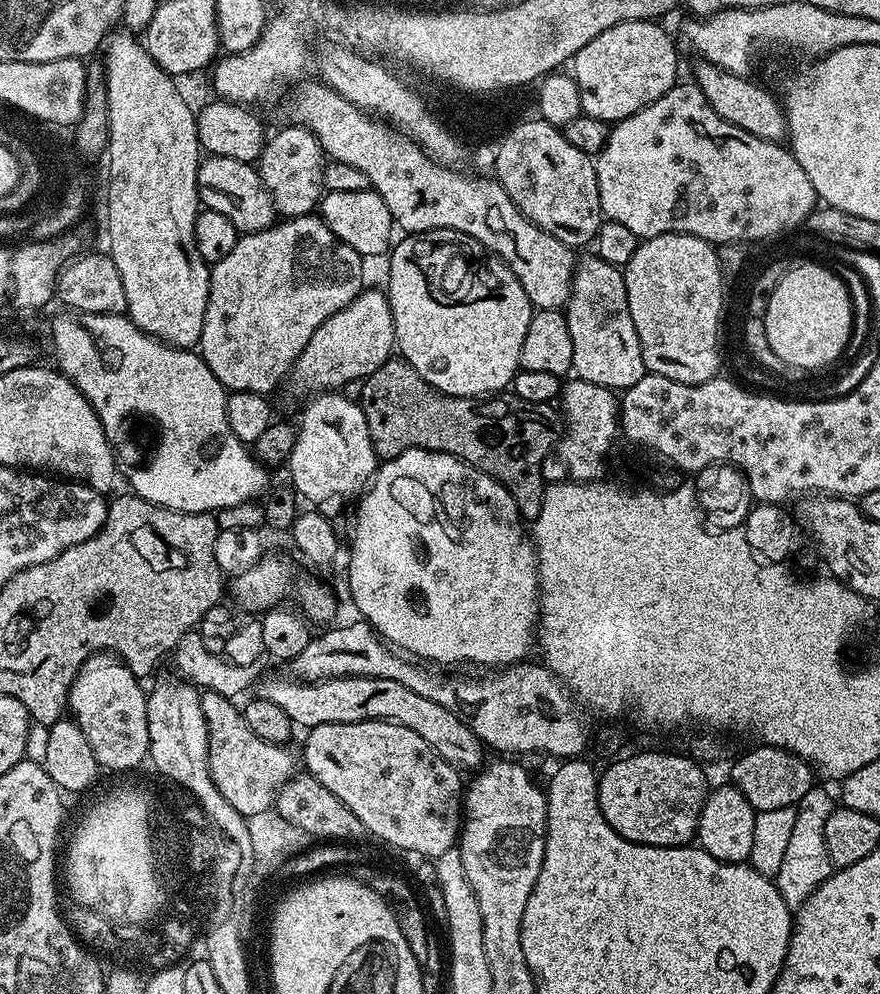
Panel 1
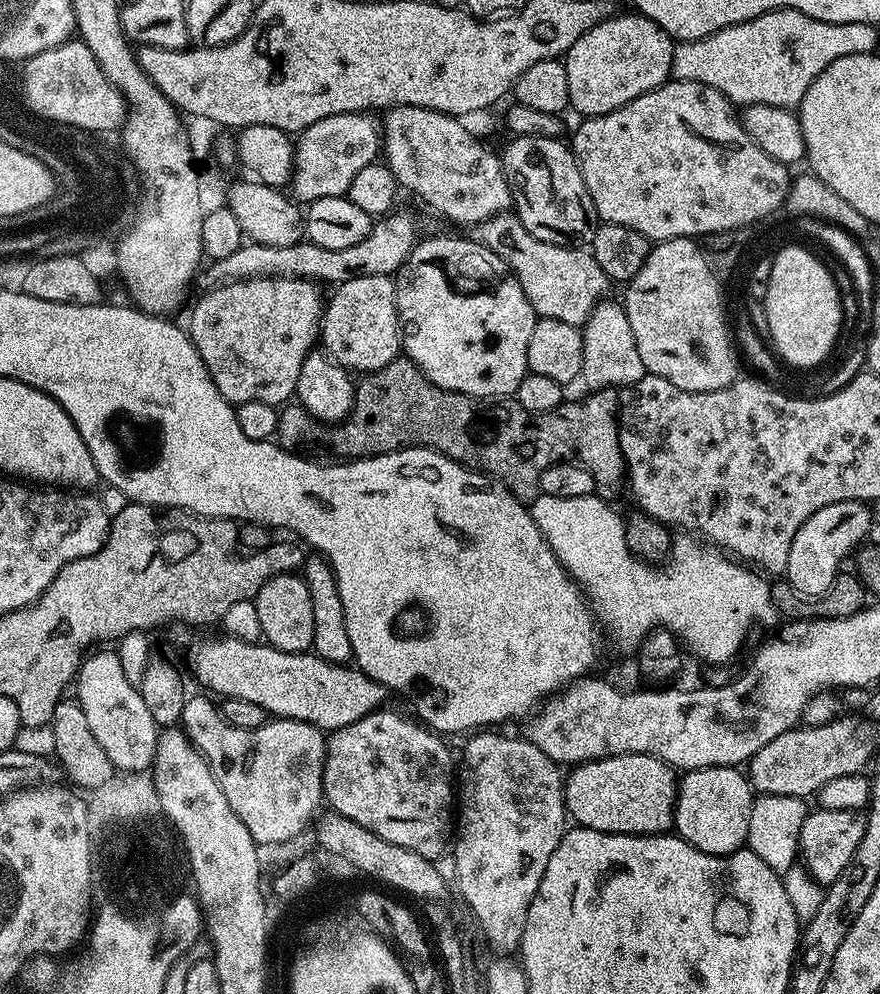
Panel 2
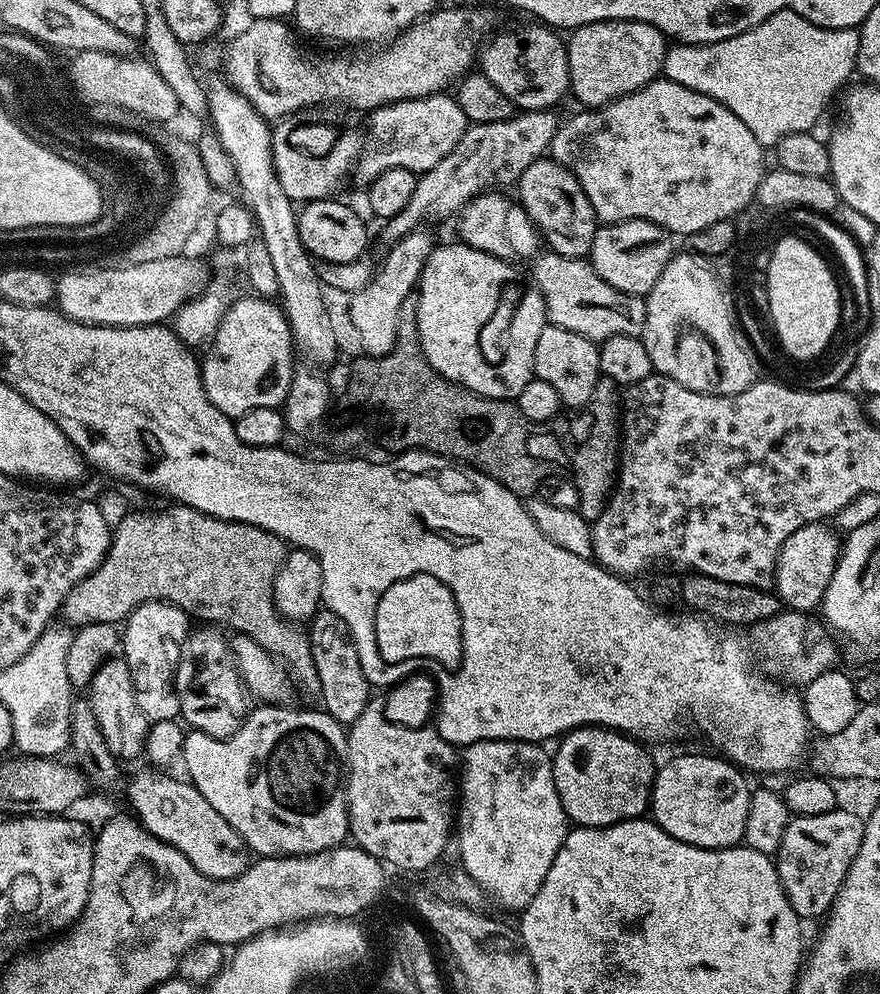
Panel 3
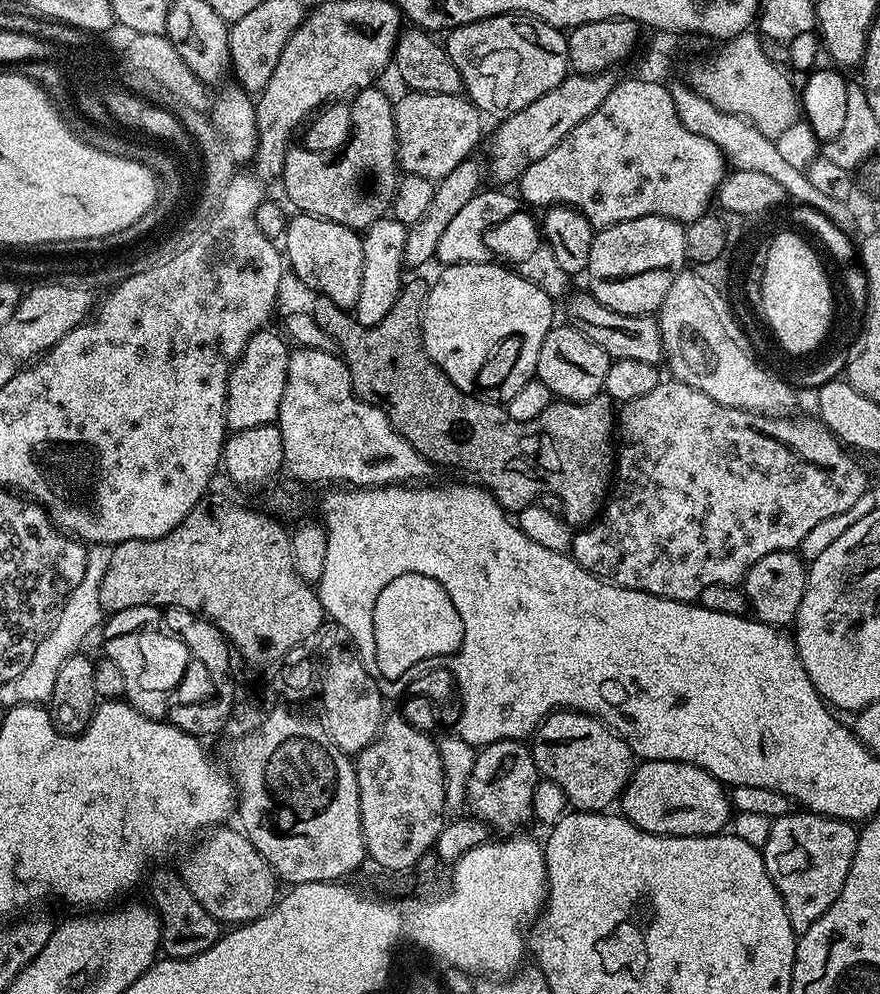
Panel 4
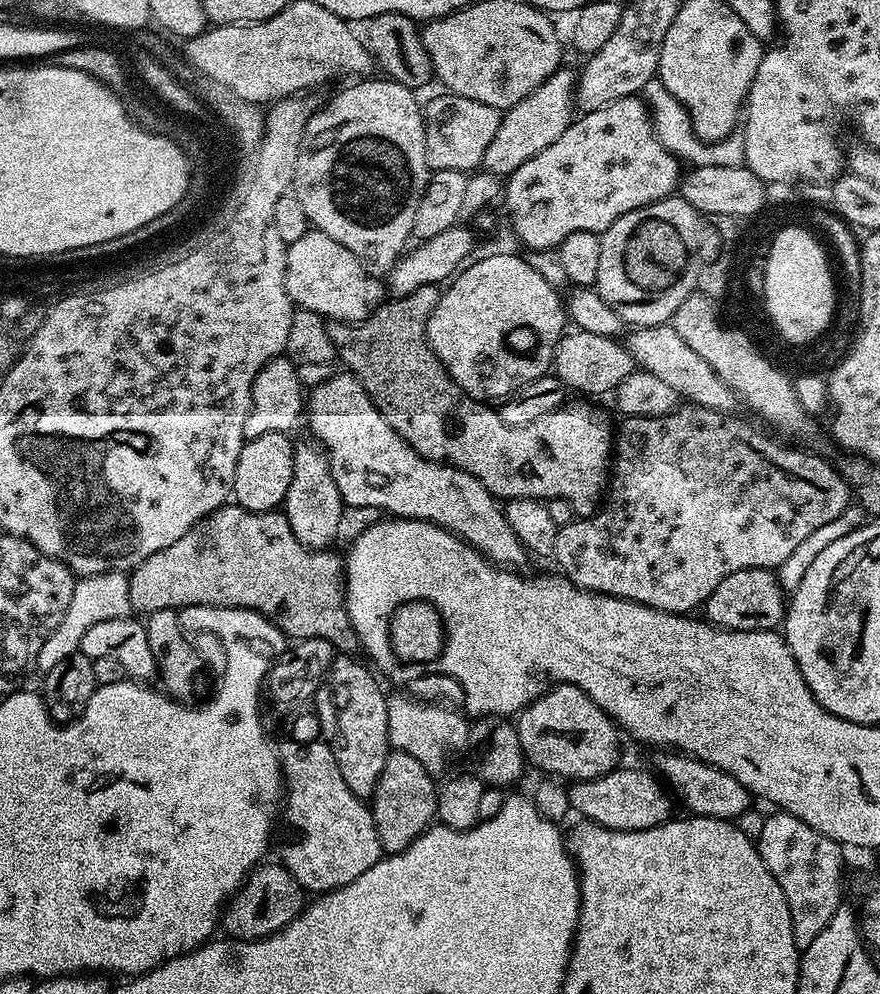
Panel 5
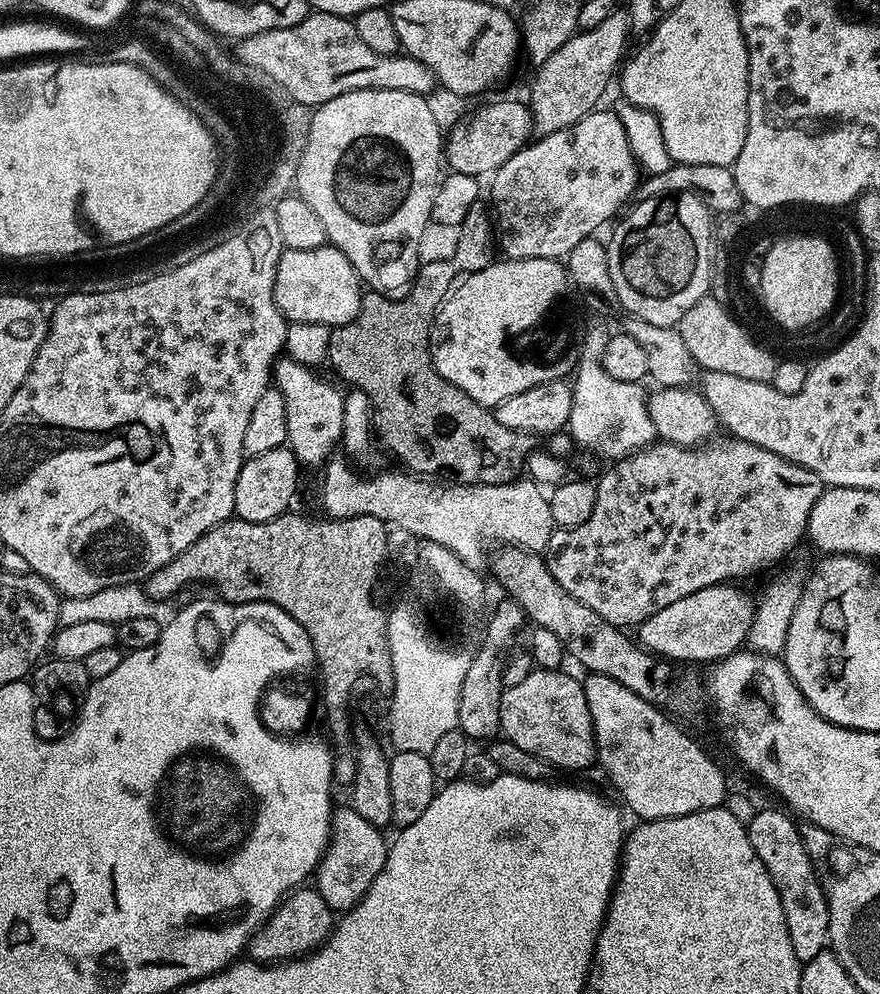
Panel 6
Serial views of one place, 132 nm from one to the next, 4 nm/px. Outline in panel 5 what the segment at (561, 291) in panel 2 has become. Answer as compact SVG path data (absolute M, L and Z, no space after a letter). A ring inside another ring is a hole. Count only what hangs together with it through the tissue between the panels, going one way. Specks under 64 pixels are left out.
M671 323L645 328L633 327L627 336L626 347L632 356L633 365L641 372L649 372L657 378L662 378L662 382L666 382L675 390L677 397L715 412L732 414L737 411L738 401L730 386L726 386L714 374L714 370L710 370L710 366L706 366L706 362L702 362L702 358L698 358L698 354L694 354L694 350L690 350L686 342L682 342L678 330L673 328Z

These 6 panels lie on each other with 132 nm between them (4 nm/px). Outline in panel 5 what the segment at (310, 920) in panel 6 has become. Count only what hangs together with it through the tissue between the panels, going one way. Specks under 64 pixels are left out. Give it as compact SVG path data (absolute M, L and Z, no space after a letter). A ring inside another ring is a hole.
M265 863L263 866L253 868L248 874L248 879L228 901L222 913L222 928L228 931L225 933L231 939L261 940L263 936L273 936L304 911L306 907L304 889L286 871L283 863L275 863Z

